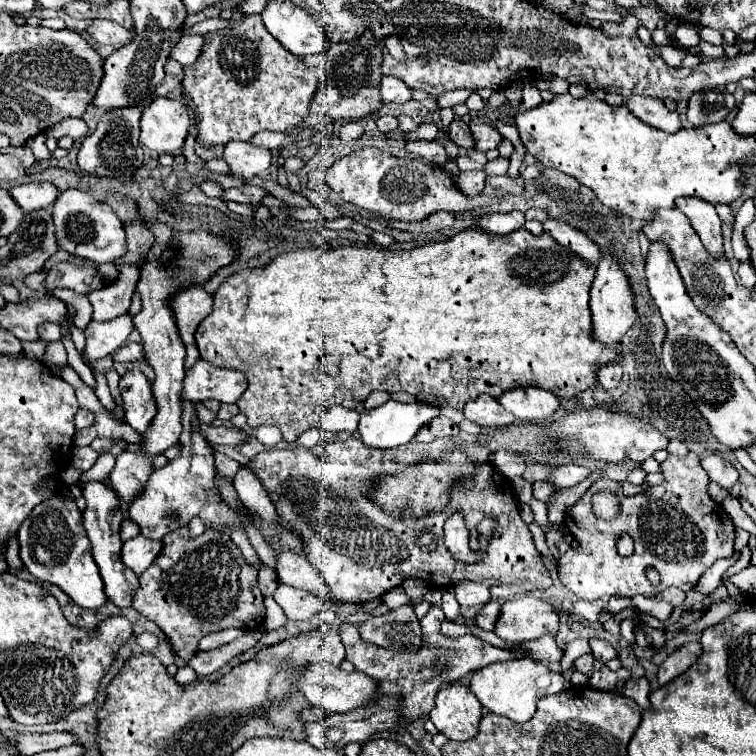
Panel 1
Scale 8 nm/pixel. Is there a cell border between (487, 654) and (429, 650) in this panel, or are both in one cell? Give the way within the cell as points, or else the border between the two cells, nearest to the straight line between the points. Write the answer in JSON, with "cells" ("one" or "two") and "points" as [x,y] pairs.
{"cells":"one","points":[[483,662]]}

